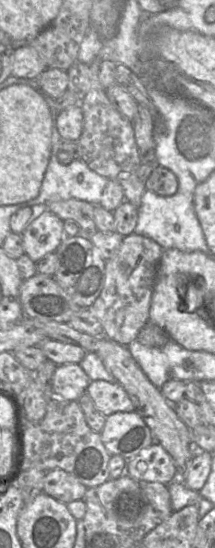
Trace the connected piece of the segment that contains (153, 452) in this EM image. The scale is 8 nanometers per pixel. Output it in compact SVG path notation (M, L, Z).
M156 441L128 460L125 471L139 482L159 482L165 485L179 477L174 460Z

